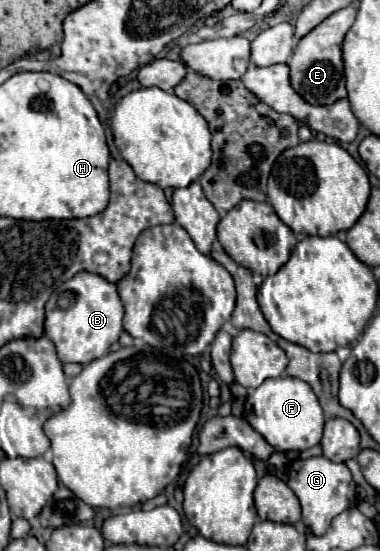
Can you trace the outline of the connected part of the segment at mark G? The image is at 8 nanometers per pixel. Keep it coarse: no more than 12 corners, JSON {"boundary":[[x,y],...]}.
{"boundary":[[292,462],[288,486],[302,524],[324,534],[356,502],[348,466]]}

